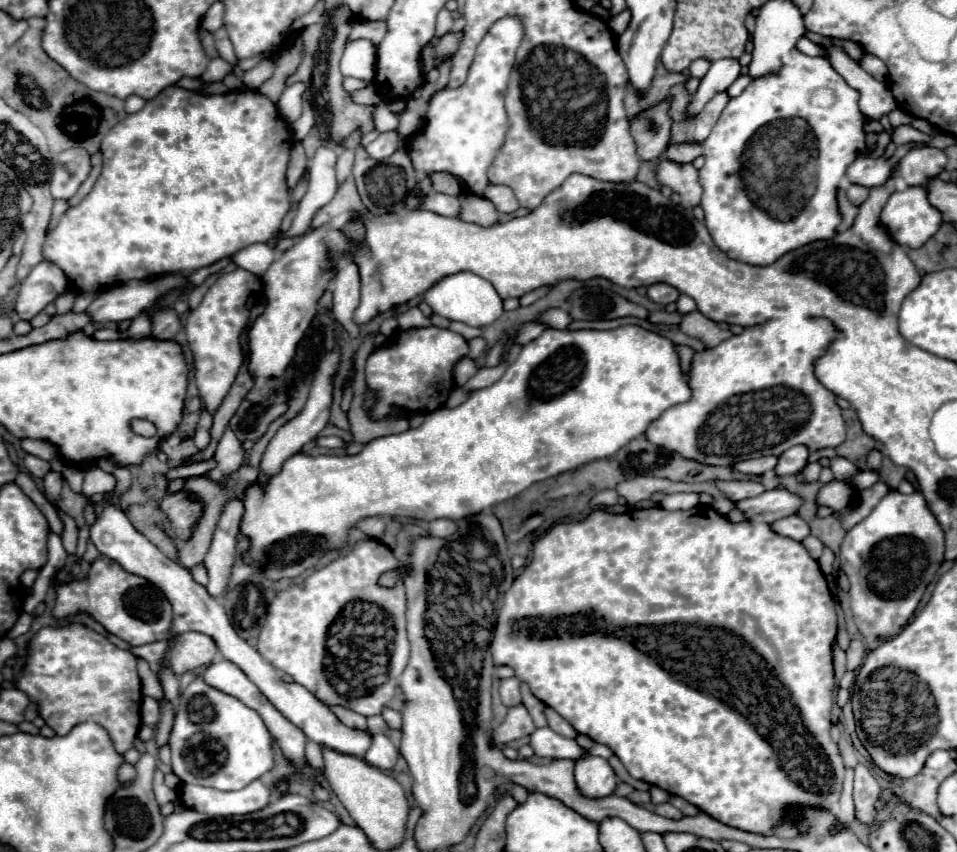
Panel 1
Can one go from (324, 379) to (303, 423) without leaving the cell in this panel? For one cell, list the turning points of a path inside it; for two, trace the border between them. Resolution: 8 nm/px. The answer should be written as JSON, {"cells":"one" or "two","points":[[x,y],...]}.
{"cells":"one","points":[[320,402]]}

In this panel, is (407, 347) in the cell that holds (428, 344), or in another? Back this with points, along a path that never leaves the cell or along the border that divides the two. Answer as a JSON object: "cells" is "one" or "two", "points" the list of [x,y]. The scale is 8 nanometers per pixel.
{"cells":"one","points":[[418,344]]}

